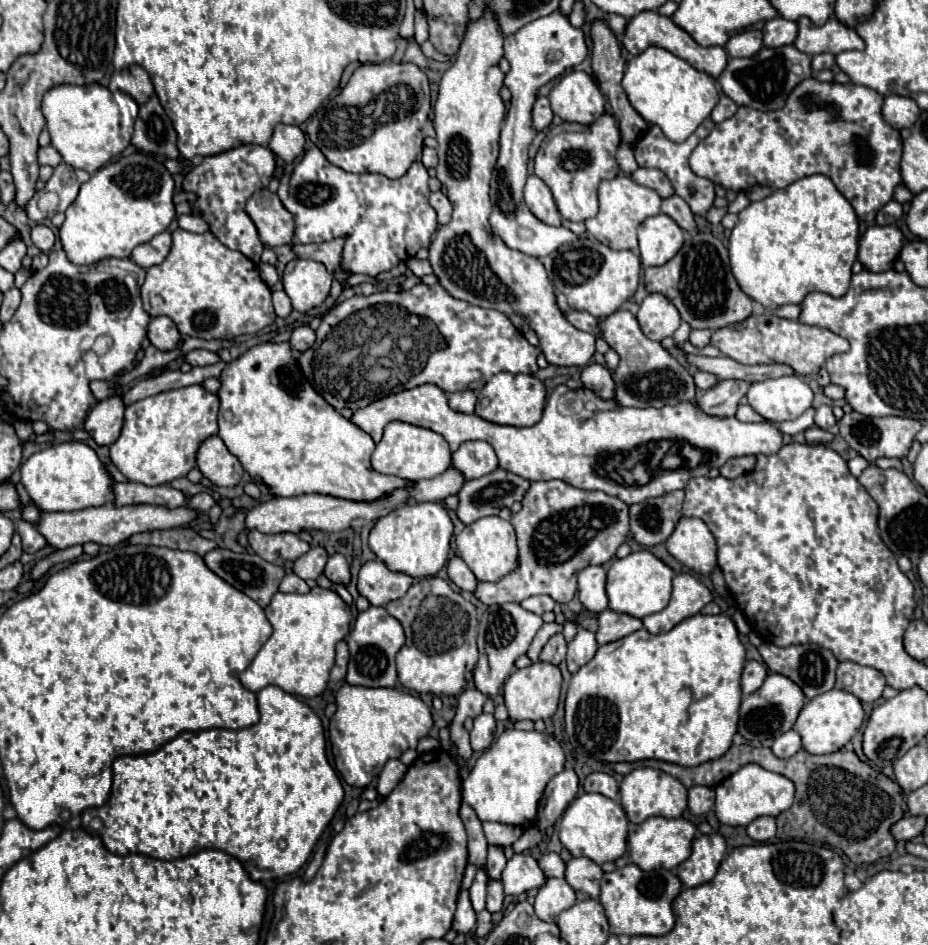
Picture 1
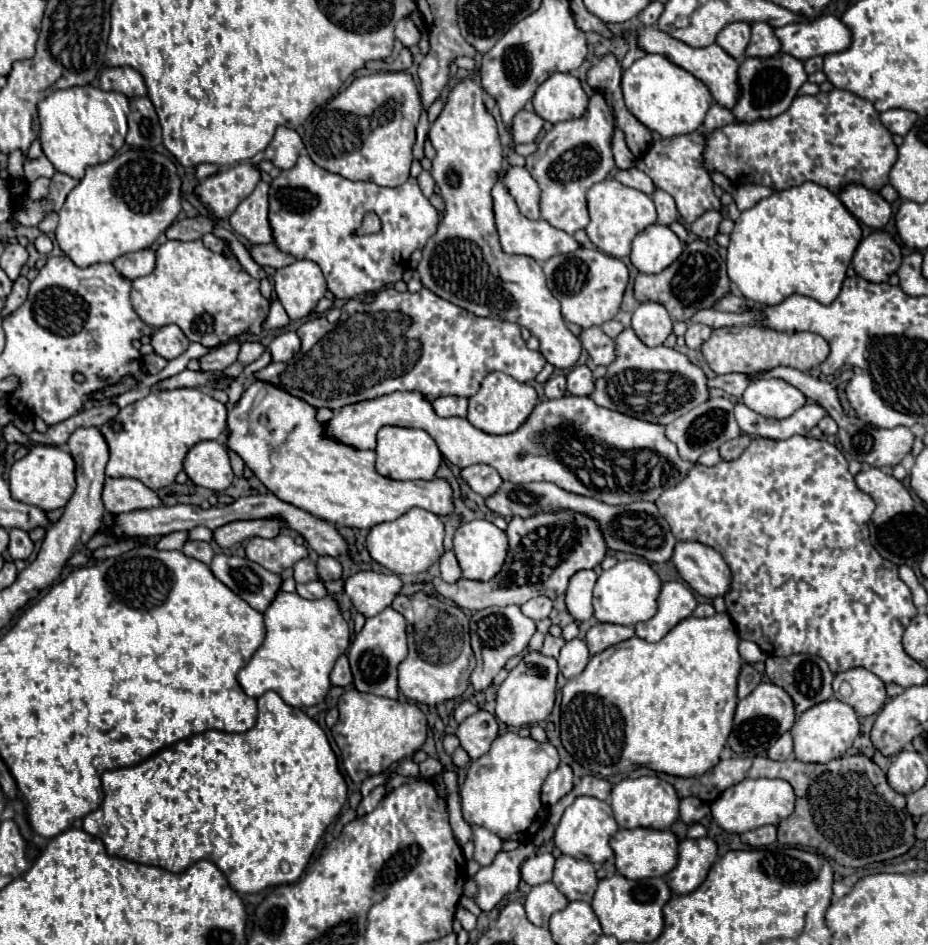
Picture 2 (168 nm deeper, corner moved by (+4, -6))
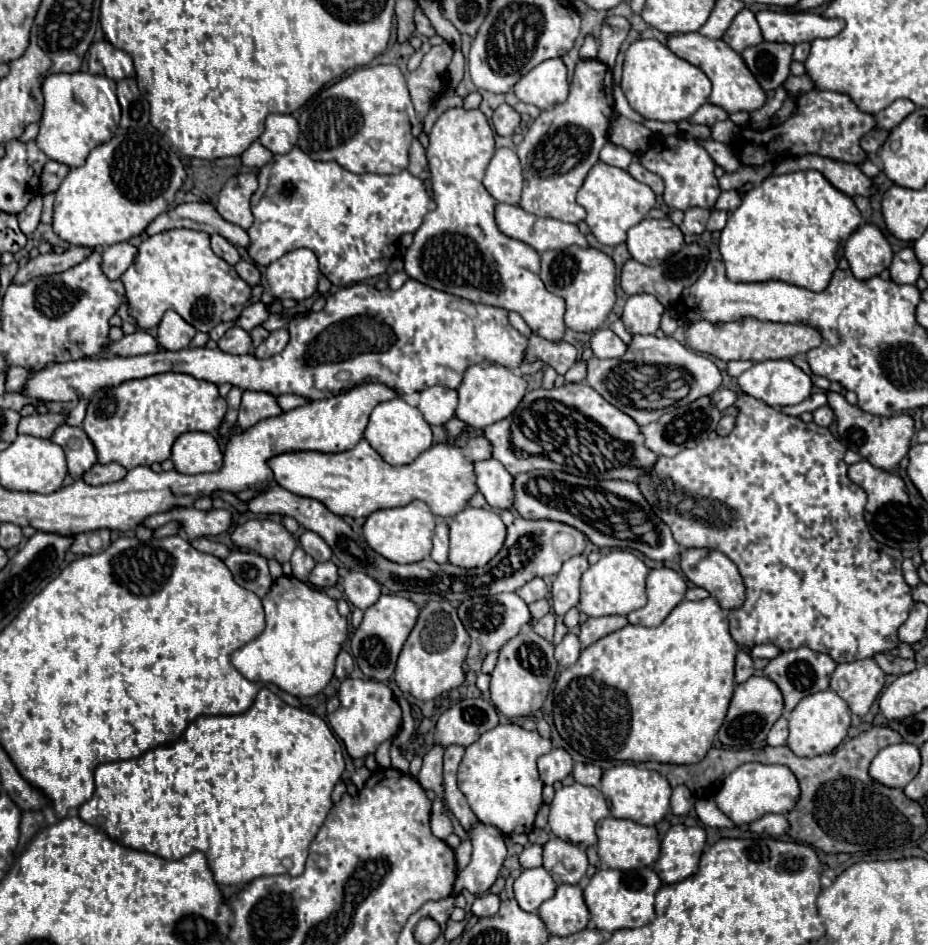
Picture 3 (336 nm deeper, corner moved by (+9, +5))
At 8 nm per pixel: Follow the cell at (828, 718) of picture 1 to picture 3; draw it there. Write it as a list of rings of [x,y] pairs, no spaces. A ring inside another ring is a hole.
[[[833,690],[817,692],[807,698],[803,698],[793,712],[789,714],[789,740],[787,746],[797,754],[797,756],[819,756],[819,754],[829,754],[833,752],[847,736],[851,724],[851,710],[847,708],[847,702]]]

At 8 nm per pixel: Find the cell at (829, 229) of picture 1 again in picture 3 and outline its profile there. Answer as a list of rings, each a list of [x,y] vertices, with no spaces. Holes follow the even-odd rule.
[[[817,170],[793,172],[783,176],[769,176],[759,186],[743,194],[741,206],[729,214],[727,226],[721,230],[719,250],[727,268],[727,278],[733,282],[767,282],[783,280],[813,292],[823,292],[837,268],[843,246],[851,232],[861,224],[861,214],[853,200],[839,192],[823,174]]]

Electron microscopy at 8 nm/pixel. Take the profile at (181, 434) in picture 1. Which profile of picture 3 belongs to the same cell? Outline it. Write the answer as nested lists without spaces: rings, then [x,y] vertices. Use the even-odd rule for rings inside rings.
[[[157,374],[141,380],[123,382],[117,388],[99,390],[89,406],[83,430],[91,438],[101,464],[117,462],[131,470],[137,466],[151,466],[171,458],[171,448],[183,432],[199,430],[213,432],[225,416],[227,404],[219,396],[217,386],[197,380],[189,374]]]

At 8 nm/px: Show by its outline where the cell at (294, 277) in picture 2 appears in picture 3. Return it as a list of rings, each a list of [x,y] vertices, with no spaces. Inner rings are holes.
[[[297,248],[267,266],[267,284],[275,298],[307,300],[319,280],[317,256],[309,248]]]

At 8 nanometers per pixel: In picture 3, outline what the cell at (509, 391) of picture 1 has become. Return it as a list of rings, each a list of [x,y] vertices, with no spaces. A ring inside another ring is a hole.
[[[483,362],[467,368],[465,378],[457,388],[457,392],[459,392],[459,406],[455,410],[455,416],[473,428],[485,428],[489,424],[507,418],[519,406],[519,402],[527,392],[527,382],[523,376],[517,376],[513,370],[507,370],[499,364]]]

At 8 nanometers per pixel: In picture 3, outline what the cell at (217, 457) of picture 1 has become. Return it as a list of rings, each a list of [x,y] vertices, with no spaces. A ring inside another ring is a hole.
[[[185,432],[181,434],[171,452],[175,470],[181,474],[217,472],[223,466],[223,452],[213,434]]]

